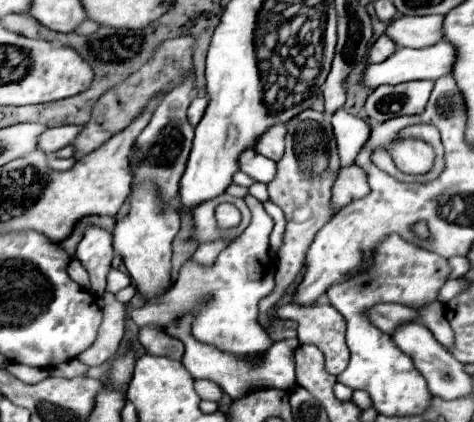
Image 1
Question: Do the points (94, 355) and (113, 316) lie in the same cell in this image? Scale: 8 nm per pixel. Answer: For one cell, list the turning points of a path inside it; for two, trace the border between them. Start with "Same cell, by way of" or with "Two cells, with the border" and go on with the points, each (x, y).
Same cell, by way of (109, 336)

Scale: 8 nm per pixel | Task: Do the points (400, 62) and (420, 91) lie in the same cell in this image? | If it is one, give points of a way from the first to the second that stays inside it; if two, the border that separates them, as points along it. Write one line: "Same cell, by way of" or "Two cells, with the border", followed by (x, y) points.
Two cells, with the border (373, 91), (376, 88), (379, 88), (381, 85), (386, 84), (396, 85), (418, 80), (431, 80), (434, 82)

